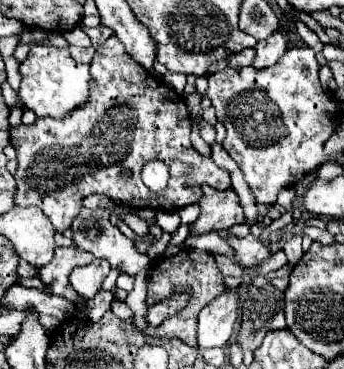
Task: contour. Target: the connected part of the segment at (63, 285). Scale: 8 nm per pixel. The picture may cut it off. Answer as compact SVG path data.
M69 246L69 248L57 248L53 260L43 266L39 270L43 284L47 284L49 292L57 294L57 296L65 296L67 300L71 300L77 304L80 297L77 292L73 292L71 284L69 284L69 272L77 266L85 266L89 262L93 262L93 254L85 252L77 246Z

